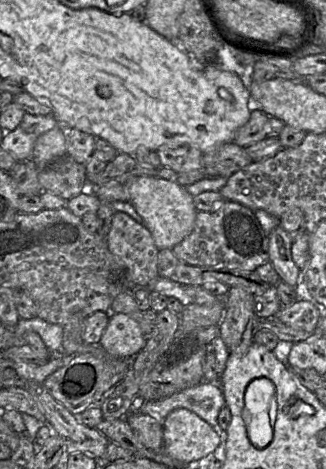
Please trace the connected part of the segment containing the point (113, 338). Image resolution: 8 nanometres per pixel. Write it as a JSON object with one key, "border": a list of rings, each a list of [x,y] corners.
{"border":[[[109,312],[109,321],[99,345],[116,358],[135,356],[145,345],[146,339],[138,323],[126,314]]]}

